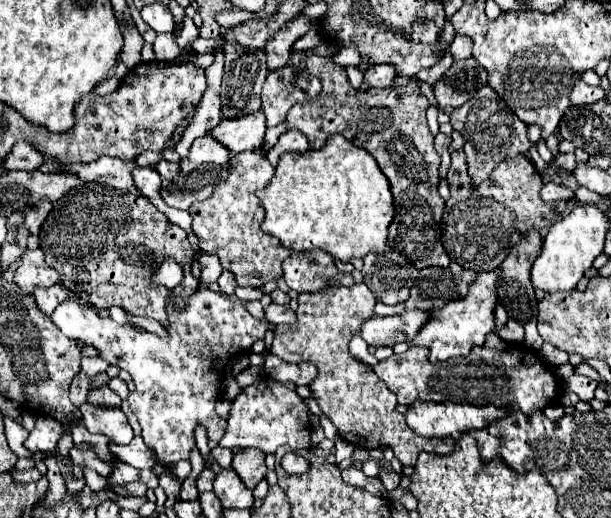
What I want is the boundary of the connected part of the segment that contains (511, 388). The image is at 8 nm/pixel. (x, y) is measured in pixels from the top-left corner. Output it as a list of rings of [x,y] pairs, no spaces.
[[[490,333],[486,343],[482,347],[474,347],[468,357],[432,363],[428,359],[428,347],[410,347],[402,355],[392,355],[378,361],[374,373],[392,393],[396,393],[400,405],[408,405],[416,399],[428,399],[436,403],[472,403],[476,407],[510,407],[512,413],[520,411],[530,415],[556,403],[556,399],[562,395],[556,369],[542,361],[538,351],[520,343],[506,343],[496,337],[496,333]]]

